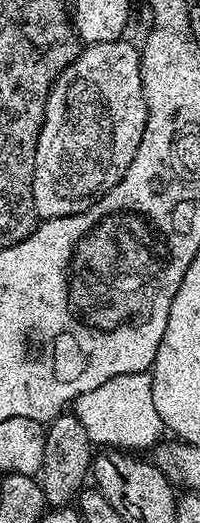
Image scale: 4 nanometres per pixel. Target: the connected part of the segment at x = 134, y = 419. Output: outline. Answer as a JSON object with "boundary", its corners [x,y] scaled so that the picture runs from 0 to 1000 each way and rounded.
{"boundary":[[[665,711],[575,719],[455,753],[395,757],[365,788],[425,816],[455,847],[485,855],[685,866],[770,857],[820,837],[835,818],[765,765],[750,711]]]}

